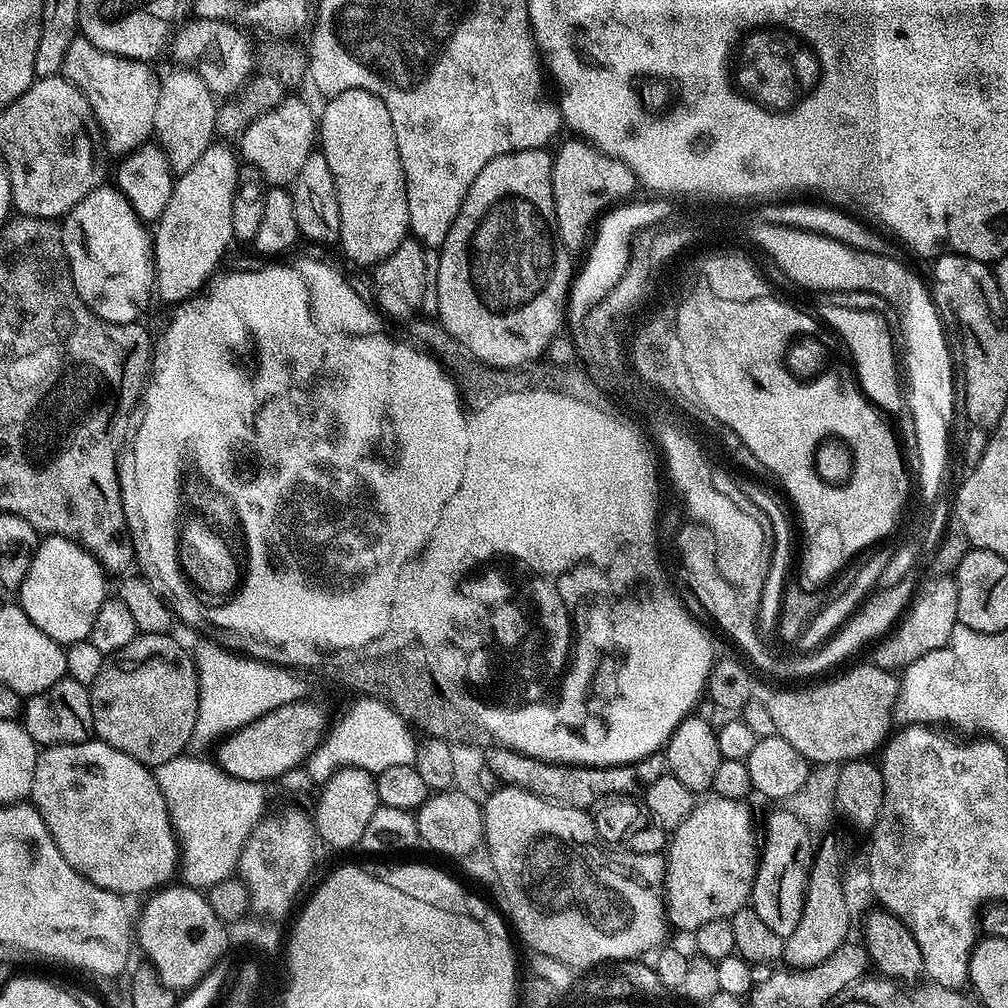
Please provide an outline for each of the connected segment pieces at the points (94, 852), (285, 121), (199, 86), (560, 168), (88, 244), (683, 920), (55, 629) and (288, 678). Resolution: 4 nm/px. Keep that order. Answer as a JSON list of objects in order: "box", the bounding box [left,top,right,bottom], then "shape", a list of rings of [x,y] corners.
[{"box":[30,738,178,898],"shape":[[[95,738],[81,744],[59,744],[44,748],[34,768],[30,803],[48,827],[56,848],[94,886],[131,898],[135,892],[151,893],[167,885],[178,862],[175,833],[172,831],[156,774],[142,762],[114,750]]]},{"box":[238,95,318,188],"shape":[[[289,95],[280,104],[262,113],[238,137],[238,152],[243,163],[255,168],[259,179],[268,186],[288,188],[295,184],[308,153],[313,151],[318,140],[317,113],[312,113],[311,106],[296,96]]]},{"box":[154,66,218,173],"shape":[[[180,66],[177,72],[163,73],[158,90],[158,107],[154,110],[154,140],[164,152],[168,166],[173,173],[190,170],[202,154],[213,144],[216,136],[215,118],[218,107],[217,97],[208,88],[207,79],[196,70]]]},{"box":[552,138,638,254],"shape":[[[583,138],[571,139],[560,149],[555,149],[552,161],[552,193],[556,211],[556,233],[569,253],[576,254],[584,243],[585,245],[589,243],[590,233],[601,219],[599,216],[611,204],[626,199],[635,188],[638,188],[638,181],[636,175],[621,160],[598,151]]]},{"box":[62,186,154,324],"shape":[[[98,186],[82,202],[78,202],[63,217],[62,231],[68,265],[74,278],[76,293],[98,318],[115,324],[135,324],[141,319],[148,299],[154,296],[153,237],[146,229],[145,221],[130,206],[130,202],[115,186]]]},{"box":[664,798,758,934],"shape":[[[704,798],[671,833],[672,841],[666,851],[664,895],[666,897],[666,920],[676,928],[685,928],[688,934],[695,933],[698,926],[706,926],[711,920],[726,920],[739,908],[749,903],[752,883],[758,863],[758,828],[752,825],[752,812],[743,800],[730,798]]]},{"box":[18,536,106,646],"shape":[[[44,536],[18,589],[18,607],[42,634],[62,646],[86,640],[106,599],[104,579],[106,574],[100,564],[76,541],[64,536]]]},{"box":[192,642,309,744],"shape":[[[217,642],[200,644],[194,648],[196,662],[197,686],[200,691],[198,698],[198,718],[194,722],[194,734],[192,744],[212,744],[223,741],[225,737],[232,735],[242,726],[270,714],[270,710],[278,710],[278,706],[292,704],[296,700],[305,699],[309,695],[304,680],[291,667],[280,667],[264,660],[252,659],[249,655],[243,655],[231,648]]]}]

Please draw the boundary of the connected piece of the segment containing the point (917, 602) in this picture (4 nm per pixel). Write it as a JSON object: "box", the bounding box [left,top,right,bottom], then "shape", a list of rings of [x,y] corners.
{"box":[870,576,958,672],"shape":[[[936,576],[913,595],[906,611],[898,623],[891,629],[890,634],[875,645],[876,653],[870,656],[871,663],[887,672],[909,668],[922,654],[930,654],[930,650],[938,650],[948,643],[950,634],[958,623],[958,586],[952,576]]]}

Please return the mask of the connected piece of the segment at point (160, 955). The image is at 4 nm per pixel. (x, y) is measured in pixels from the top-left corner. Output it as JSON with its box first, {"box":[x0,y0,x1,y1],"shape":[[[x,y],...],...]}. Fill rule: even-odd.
{"box":[138,886,230,990],"shape":[[[187,886],[172,887],[161,887],[147,897],[148,905],[141,910],[140,920],[138,916],[138,948],[148,955],[145,956],[147,963],[155,968],[167,988],[189,990],[195,987],[215,963],[225,959],[224,951],[230,948],[229,929],[225,922],[218,918],[218,914],[210,910],[208,897],[203,891]]]}

